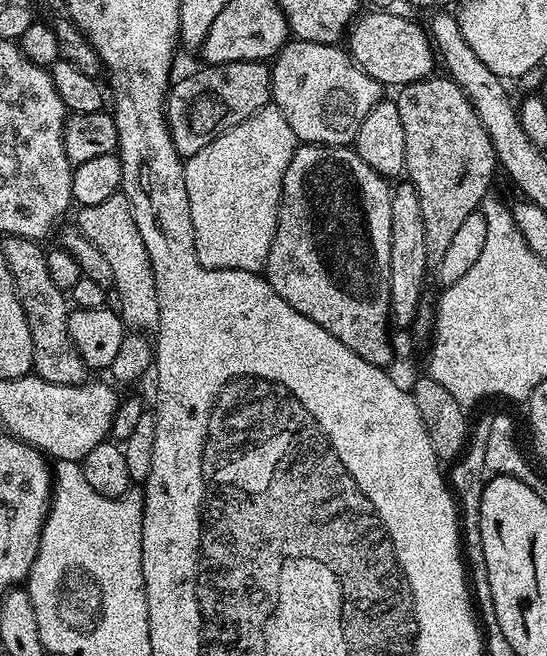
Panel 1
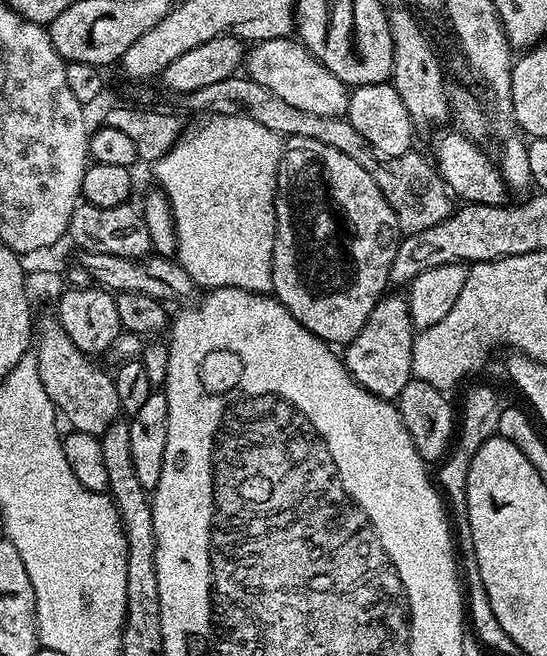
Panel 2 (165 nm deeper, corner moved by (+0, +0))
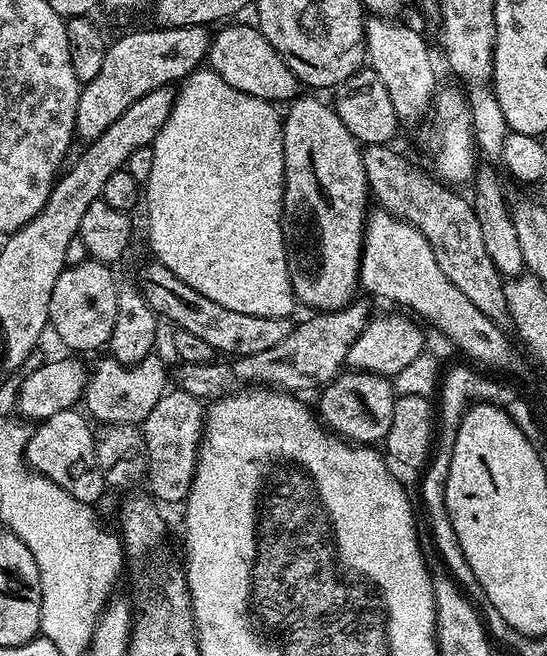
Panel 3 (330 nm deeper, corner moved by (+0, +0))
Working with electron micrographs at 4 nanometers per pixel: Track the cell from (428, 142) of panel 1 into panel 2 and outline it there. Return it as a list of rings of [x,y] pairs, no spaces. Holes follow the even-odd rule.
[[[411,7],[408,8],[391,8],[387,9],[388,13],[388,21],[390,22],[390,34],[392,38],[392,75],[390,77],[390,82],[393,86],[398,90],[398,95],[402,97],[402,102],[406,102],[406,110],[410,110],[410,118],[412,119],[413,124],[416,125],[417,129],[424,130],[424,128],[436,128],[439,129],[441,126],[439,124],[444,124],[450,120],[450,109],[448,106],[448,88],[446,87],[446,83],[444,84],[444,72],[440,69],[440,60],[436,57],[436,52],[432,49],[432,44],[428,41],[428,36],[426,33],[420,29],[419,24],[416,22],[415,16],[412,14],[413,9]]]

